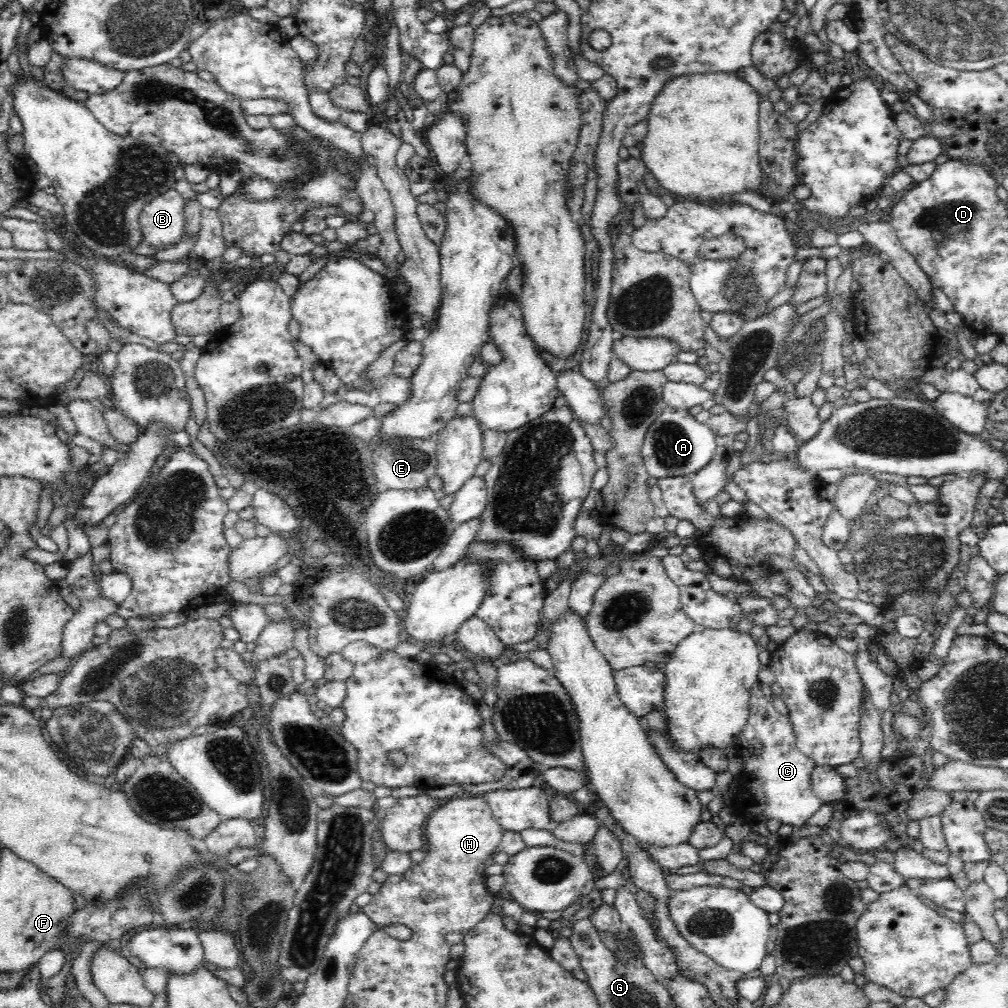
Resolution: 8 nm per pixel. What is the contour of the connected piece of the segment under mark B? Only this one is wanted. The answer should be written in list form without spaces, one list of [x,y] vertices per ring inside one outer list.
[[[175,188],[165,190],[143,206],[138,221],[148,246],[165,248],[178,244],[186,224],[185,200]]]

